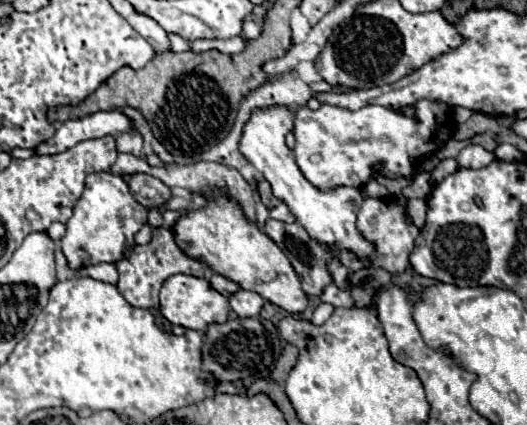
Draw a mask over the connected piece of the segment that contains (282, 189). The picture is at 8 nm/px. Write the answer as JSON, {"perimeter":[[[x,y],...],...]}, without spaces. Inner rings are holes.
{"perimeter":[[[273,105],[273,107],[255,107],[243,125],[239,151],[241,155],[263,173],[263,177],[271,183],[273,195],[287,203],[291,213],[297,217],[297,221],[323,245],[343,247],[355,251],[359,257],[369,257],[373,253],[373,245],[361,237],[359,229],[355,227],[359,205],[363,203],[361,189],[357,187],[335,187],[329,191],[321,191],[315,185],[311,185],[301,169],[295,163],[293,151],[285,145],[285,135],[293,129],[295,111],[285,105]]]}

